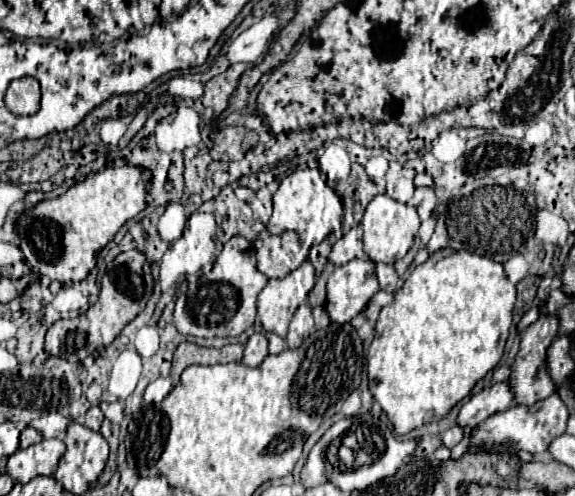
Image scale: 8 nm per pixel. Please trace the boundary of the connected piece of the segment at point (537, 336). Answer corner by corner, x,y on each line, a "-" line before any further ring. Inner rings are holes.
541,314
537,322
533,322
521,336
521,348
515,354
511,362
511,374
507,382
511,382
511,392
515,394
515,404
519,406
533,406
535,402
551,396
555,392
555,384
551,382
547,374
547,364
545,364
545,350
557,336
557,318

